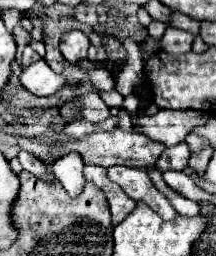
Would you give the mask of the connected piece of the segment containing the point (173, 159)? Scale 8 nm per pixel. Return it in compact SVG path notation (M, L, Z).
M185 142L177 144L177 146L171 146L171 148L165 148L159 162L157 162L157 168L161 172L167 172L167 170L185 170L187 168L187 162L189 162L189 148Z

